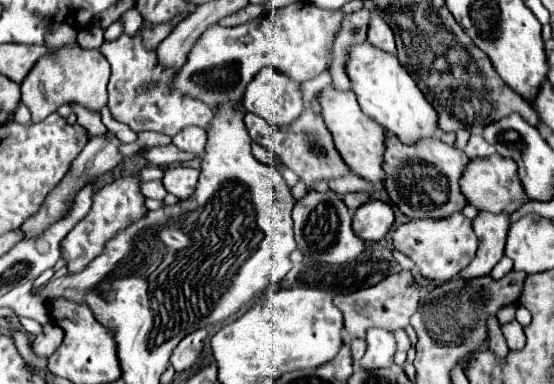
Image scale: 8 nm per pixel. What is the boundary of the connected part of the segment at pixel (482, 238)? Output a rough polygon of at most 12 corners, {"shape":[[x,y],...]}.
{"shape":[[479,213],[473,231],[479,249],[459,273],[485,277],[503,257],[509,215]]}

